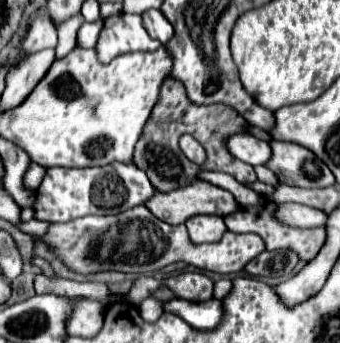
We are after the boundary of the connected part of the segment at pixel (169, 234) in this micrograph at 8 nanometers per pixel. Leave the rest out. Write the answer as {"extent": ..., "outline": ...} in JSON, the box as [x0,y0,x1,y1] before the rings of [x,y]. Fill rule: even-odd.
{"extent":[33,205,265,275],"outline":[[[141,205],[119,215],[95,217],[87,215],[73,219],[69,223],[57,223],[47,229],[43,237],[33,235],[35,241],[43,241],[51,253],[71,271],[81,275],[101,273],[101,271],[123,271],[123,273],[151,273],[159,271],[169,263],[183,261],[203,271],[213,273],[237,273],[241,271],[255,255],[259,255],[265,245],[255,233],[233,233],[225,231],[217,243],[193,245],[187,239],[185,225],[169,225]]]}

